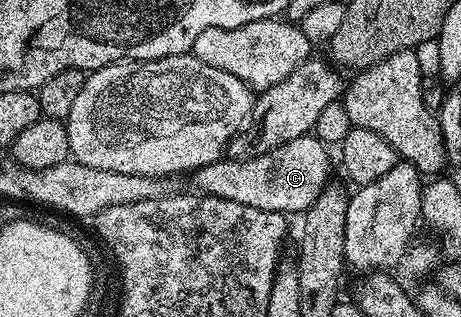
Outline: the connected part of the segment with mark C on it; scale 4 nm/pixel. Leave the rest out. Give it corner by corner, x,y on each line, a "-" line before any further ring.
308,134
301,138
293,138
293,142
285,142
281,146
277,146
273,150
269,150
265,154
257,154
256,156
245,156
242,158
220,158
215,160
211,164
206,164
200,168
195,169
194,172
190,173
189,180
195,183
194,191
204,196
216,196
217,198
225,198
229,202
241,202
241,206
253,206
257,210
269,210
270,212
281,212
284,214
302,214
307,211
309,206
313,206
313,202
317,202
317,198
321,194
321,190
327,187
329,181
332,179
331,176
331,156
329,153
328,145
322,144
319,139
313,135

